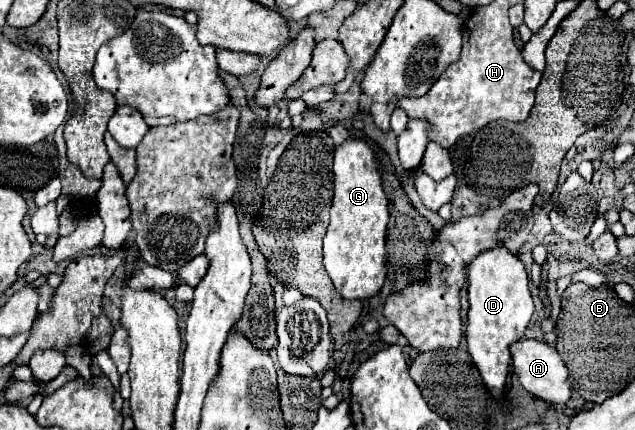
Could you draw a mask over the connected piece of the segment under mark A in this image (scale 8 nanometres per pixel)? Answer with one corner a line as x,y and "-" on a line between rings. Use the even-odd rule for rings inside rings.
520,339
516,343
510,345
512,351
512,367
514,373
518,375
520,385
532,393
534,397
540,397
548,403
566,403
570,399
570,383
568,383
568,369
562,361
562,357
558,355
558,351
544,343
544,341
536,341
536,339

